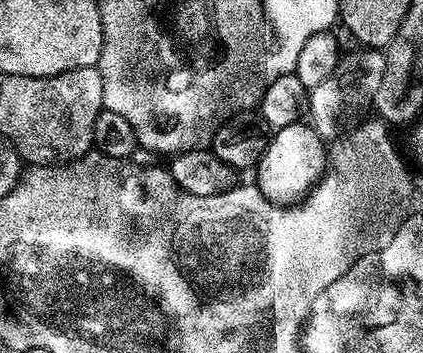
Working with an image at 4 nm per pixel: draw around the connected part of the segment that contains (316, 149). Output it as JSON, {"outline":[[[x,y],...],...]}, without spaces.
{"outline":[[[308,122],[276,129],[269,137],[267,150],[255,166],[255,183],[272,204],[293,206],[309,195],[327,171],[327,144]]]}

